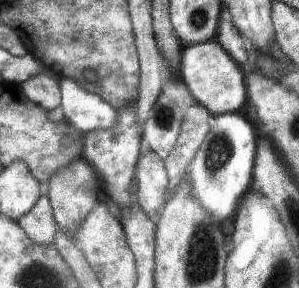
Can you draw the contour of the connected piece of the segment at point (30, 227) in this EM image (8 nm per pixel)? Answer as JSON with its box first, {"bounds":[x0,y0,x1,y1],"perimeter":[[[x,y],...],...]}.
{"bounds":[18,194,60,246],"perimeter":[[[48,194],[37,202],[37,206],[18,222],[32,240],[41,246],[57,246],[57,232],[60,230],[51,198]]]}

